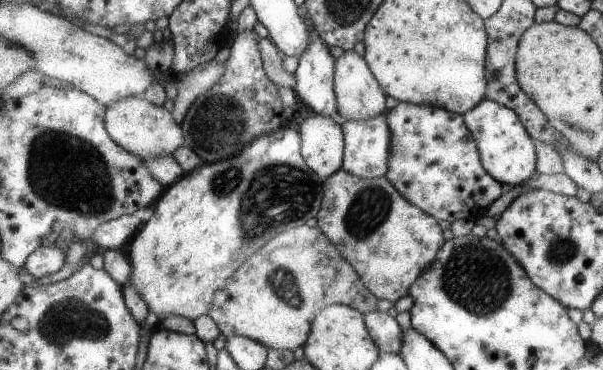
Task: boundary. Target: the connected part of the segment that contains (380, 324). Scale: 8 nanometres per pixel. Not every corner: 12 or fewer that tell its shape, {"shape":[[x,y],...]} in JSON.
{"shape":[[378,310],[365,317],[377,347],[400,354],[403,328]]}

